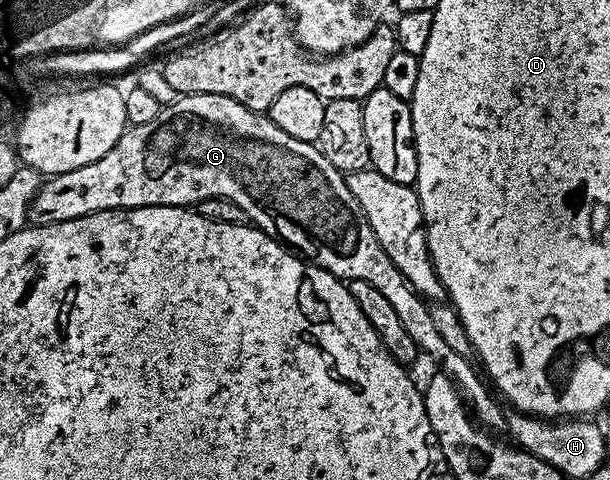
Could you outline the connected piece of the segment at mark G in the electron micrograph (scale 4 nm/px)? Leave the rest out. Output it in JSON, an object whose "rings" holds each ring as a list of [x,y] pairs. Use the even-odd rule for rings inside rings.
{"rings":[[[187,93],[164,106],[160,115],[151,119],[151,123],[129,125],[115,147],[111,147],[111,151],[107,151],[107,155],[95,163],[50,176],[29,204],[28,224],[50,225],[108,209],[134,209],[152,205],[193,207],[197,202],[212,197],[231,199],[231,203],[239,203],[239,207],[247,211],[249,221],[256,228],[262,229],[268,237],[274,237],[289,252],[346,282],[363,279],[371,283],[371,287],[379,287],[379,291],[383,291],[383,296],[391,302],[391,307],[395,307],[407,335],[415,339],[418,350],[424,356],[426,353],[431,360],[438,361],[441,364],[438,365],[440,372],[456,383],[473,420],[494,435],[504,434],[507,429],[507,413],[501,410],[502,402],[490,391],[486,380],[473,370],[474,362],[469,362],[470,358],[466,354],[452,349],[443,335],[439,335],[431,320],[426,298],[409,286],[409,280],[401,274],[399,267],[395,267],[387,251],[383,251],[379,239],[375,239],[375,231],[371,231],[371,223],[367,223],[355,195],[351,195],[351,187],[347,187],[345,178],[346,174],[327,163],[314,142],[295,139],[295,135],[279,131],[279,127],[275,127],[273,120],[265,113],[256,113],[253,109],[243,107],[243,103],[227,95]]]}

